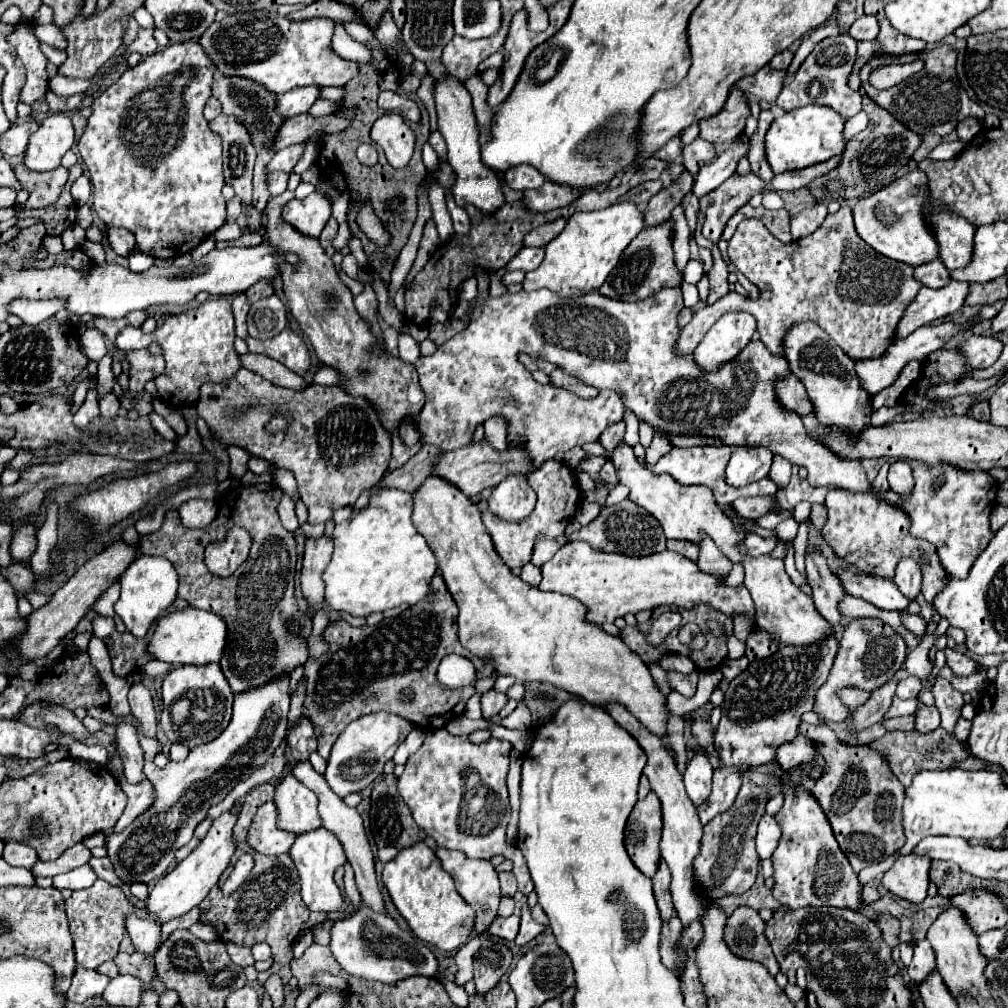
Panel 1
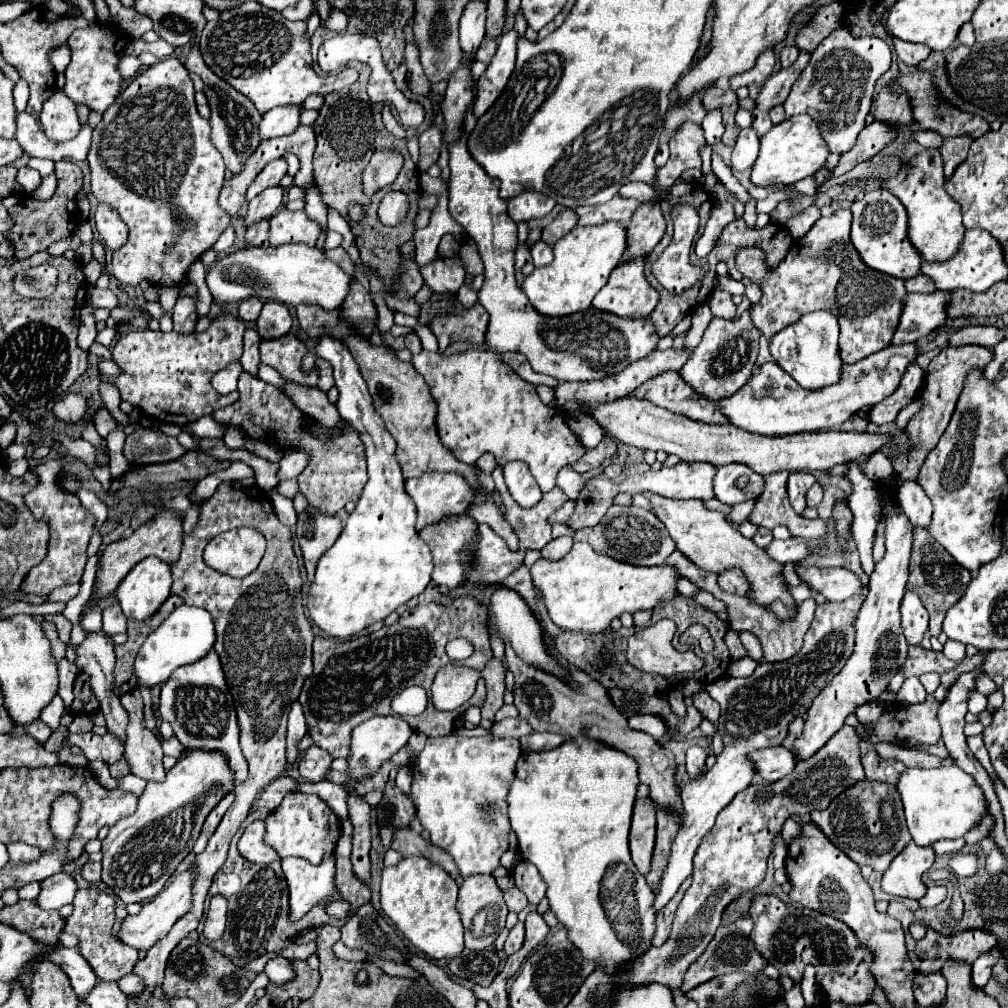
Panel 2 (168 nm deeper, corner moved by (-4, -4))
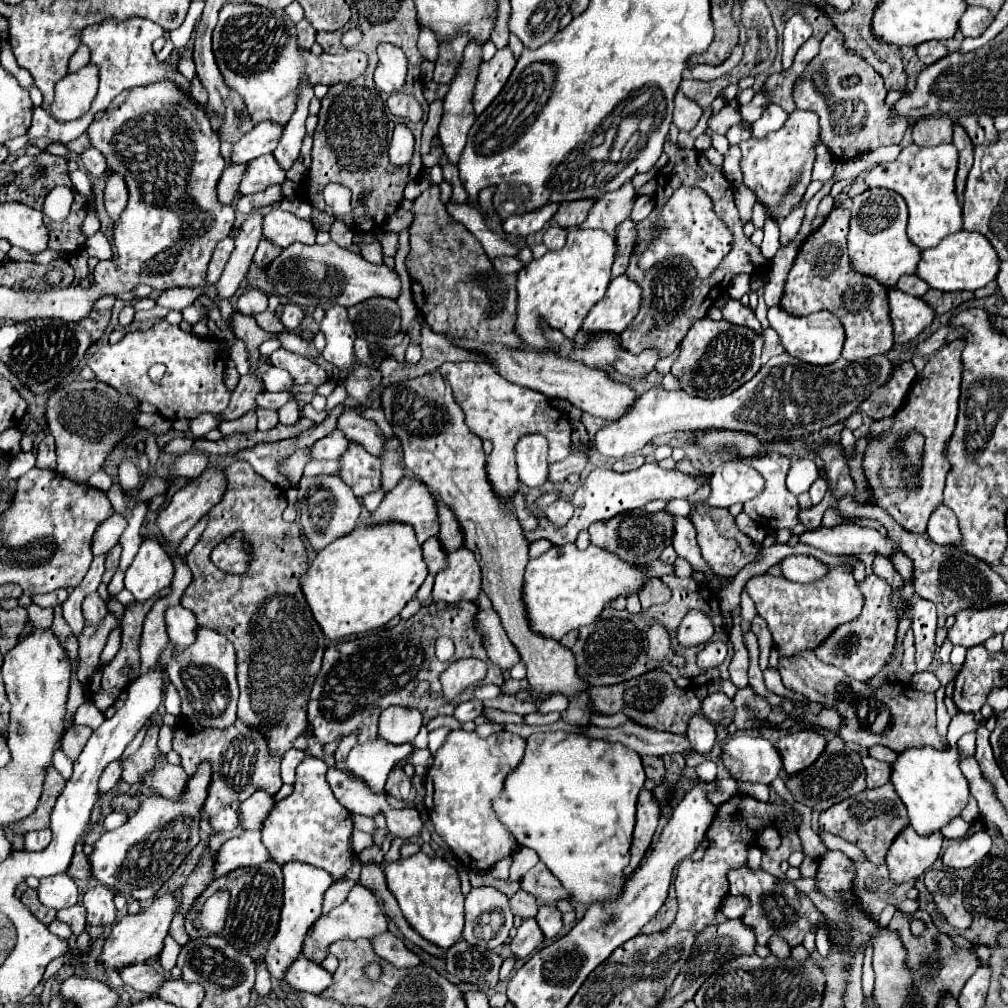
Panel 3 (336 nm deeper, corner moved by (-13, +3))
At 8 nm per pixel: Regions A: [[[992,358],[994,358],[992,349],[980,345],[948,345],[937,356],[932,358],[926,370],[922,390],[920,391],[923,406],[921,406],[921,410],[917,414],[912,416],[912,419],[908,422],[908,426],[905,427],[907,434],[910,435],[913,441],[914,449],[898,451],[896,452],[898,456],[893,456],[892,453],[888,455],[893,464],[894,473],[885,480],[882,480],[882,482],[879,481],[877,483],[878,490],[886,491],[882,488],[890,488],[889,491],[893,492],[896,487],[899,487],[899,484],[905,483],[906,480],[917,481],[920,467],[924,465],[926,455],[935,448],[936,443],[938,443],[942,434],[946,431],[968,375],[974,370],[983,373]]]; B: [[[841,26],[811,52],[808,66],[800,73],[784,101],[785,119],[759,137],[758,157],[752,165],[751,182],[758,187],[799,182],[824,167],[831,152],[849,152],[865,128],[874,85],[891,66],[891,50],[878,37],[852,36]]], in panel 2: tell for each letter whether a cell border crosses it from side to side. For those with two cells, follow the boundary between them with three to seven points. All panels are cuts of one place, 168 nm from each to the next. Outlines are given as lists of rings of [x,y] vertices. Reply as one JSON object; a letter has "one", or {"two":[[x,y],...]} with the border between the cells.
{"A":"one","B":{"two":[[785,117],[797,113],[807,114],[816,123],[820,130],[820,135],[830,152]]}}

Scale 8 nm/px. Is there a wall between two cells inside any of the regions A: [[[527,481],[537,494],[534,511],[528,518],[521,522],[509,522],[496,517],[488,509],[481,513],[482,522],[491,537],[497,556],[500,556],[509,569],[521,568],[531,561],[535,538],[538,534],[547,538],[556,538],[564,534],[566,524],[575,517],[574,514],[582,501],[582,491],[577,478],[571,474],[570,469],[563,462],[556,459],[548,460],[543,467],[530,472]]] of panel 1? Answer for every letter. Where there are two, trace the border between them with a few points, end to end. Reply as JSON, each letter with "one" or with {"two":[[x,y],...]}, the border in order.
{"A":"one"}

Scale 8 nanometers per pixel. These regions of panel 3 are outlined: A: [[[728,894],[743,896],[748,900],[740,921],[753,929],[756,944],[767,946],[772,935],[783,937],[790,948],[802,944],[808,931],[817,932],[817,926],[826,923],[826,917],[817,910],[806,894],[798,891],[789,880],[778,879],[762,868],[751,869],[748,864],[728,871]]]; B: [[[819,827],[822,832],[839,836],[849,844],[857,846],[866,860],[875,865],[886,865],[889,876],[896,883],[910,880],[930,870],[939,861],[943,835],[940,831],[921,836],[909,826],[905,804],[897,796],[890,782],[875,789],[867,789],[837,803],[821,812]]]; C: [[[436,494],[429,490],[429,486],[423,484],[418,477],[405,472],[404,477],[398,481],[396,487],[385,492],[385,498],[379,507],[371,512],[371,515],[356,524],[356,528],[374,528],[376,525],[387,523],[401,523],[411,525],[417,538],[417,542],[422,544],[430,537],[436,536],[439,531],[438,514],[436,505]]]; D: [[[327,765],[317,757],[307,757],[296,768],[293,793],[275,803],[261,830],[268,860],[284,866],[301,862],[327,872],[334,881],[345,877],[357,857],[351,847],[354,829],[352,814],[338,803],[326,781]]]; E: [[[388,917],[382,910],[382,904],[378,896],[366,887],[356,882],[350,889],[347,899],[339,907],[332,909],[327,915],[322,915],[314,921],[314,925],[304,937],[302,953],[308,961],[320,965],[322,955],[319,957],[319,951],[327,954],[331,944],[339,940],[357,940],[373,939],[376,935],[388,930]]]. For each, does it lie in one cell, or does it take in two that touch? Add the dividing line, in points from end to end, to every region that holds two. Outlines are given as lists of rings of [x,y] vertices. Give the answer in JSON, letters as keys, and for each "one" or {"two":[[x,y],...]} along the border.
{"A":"one","B":{"two":[[908,826],[905,826],[892,840],[884,855],[884,862],[886,864]]},"C":"one","D":"one","E":"one"}

